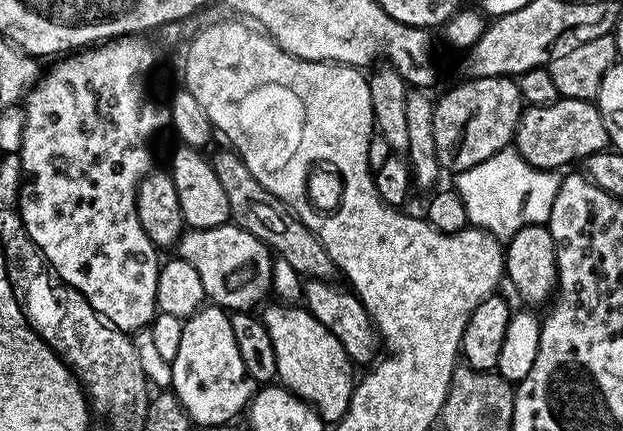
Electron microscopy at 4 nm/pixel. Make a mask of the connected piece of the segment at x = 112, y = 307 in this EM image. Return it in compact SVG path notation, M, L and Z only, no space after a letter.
M143 34L122 35L118 39L101 42L99 45L89 46L87 49L77 50L67 57L61 58L52 68L45 70L36 80L35 87L28 92L23 100L24 132L22 145L19 149L20 164L24 170L24 177L20 184L20 202L18 210L22 221L26 225L26 233L34 241L34 245L44 254L57 279L74 288L86 301L100 314L105 321L125 333L135 333L147 328L158 314L156 298L158 297L158 273L162 266L157 247L146 237L146 229L142 229L142 221L138 221L136 208L136 191L140 182L148 176L149 171L157 166L156 146L164 135L164 130L169 130L171 113L169 100L164 97L164 75L160 72L161 48L148 40Z

